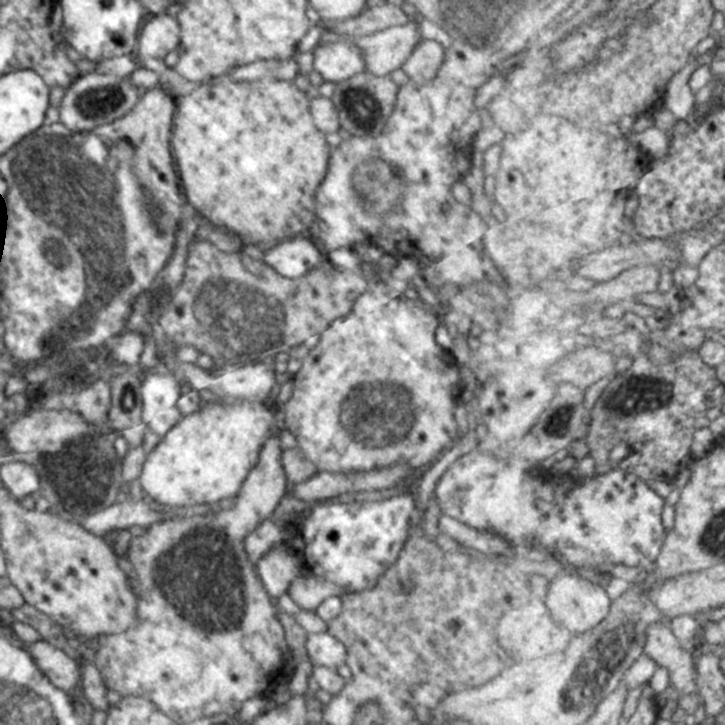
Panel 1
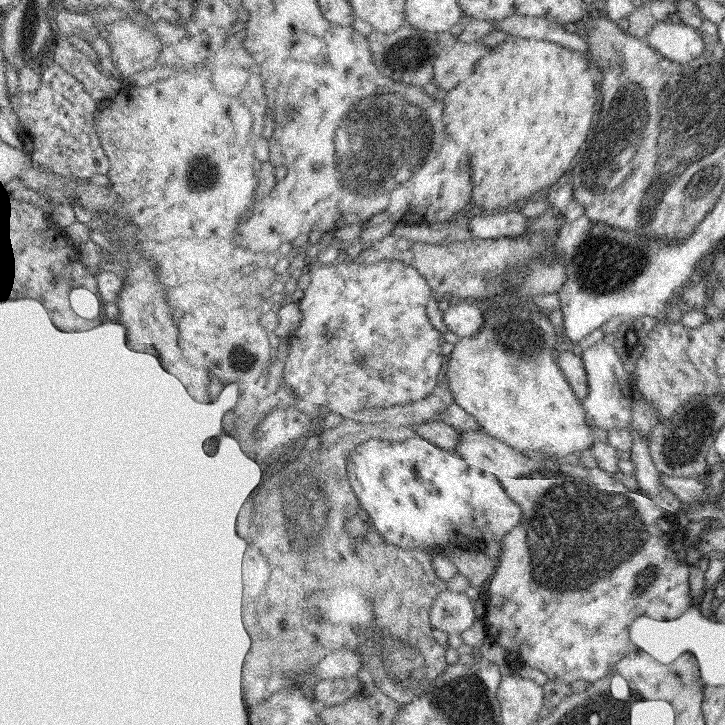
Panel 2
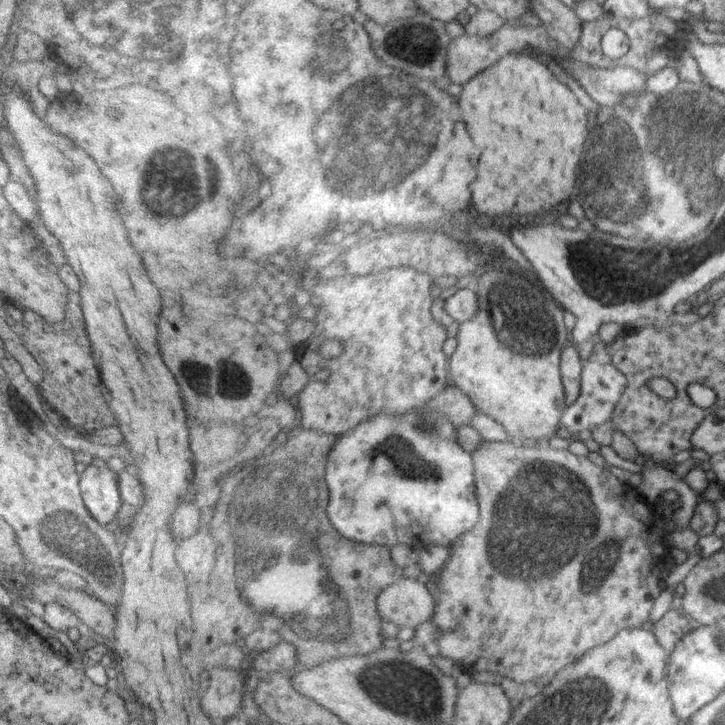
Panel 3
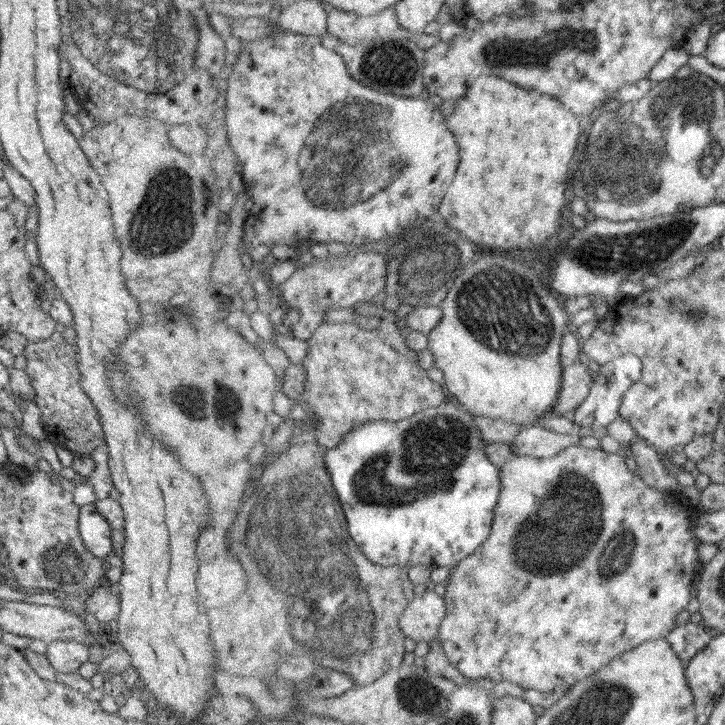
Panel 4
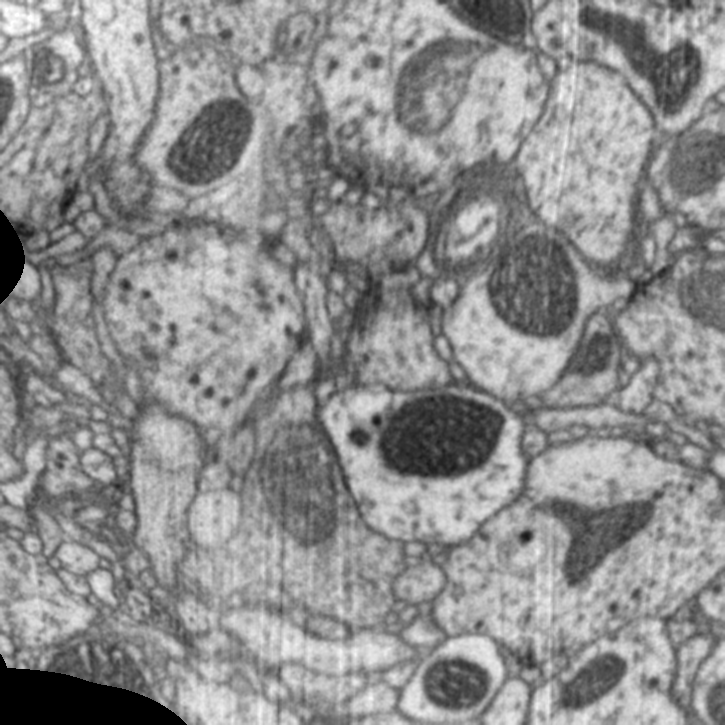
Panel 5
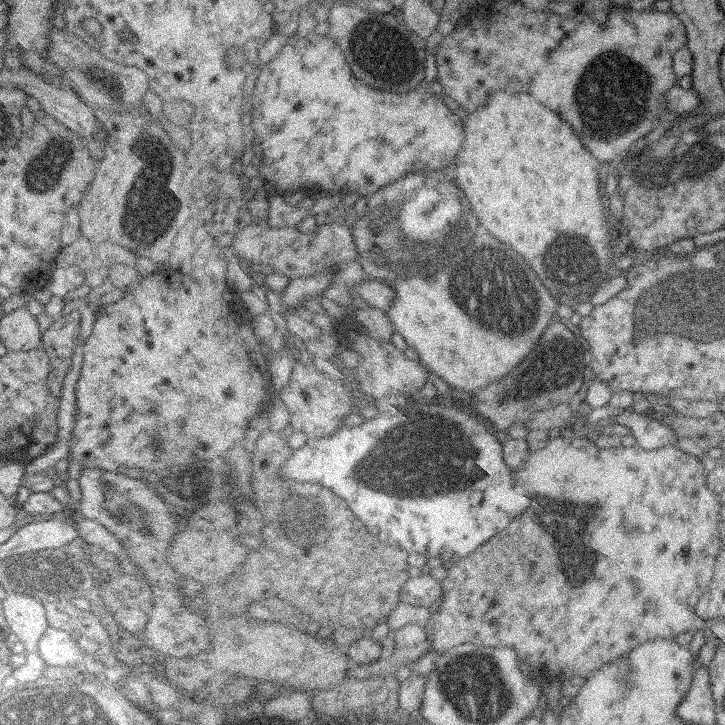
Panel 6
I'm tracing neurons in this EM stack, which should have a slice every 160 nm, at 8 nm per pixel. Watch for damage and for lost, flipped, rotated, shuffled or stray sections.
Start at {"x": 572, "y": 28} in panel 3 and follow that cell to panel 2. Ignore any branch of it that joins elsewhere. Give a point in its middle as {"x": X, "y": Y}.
{"x": 667, "y": 143}

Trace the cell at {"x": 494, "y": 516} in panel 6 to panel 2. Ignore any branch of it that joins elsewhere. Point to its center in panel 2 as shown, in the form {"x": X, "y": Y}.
{"x": 428, "y": 492}

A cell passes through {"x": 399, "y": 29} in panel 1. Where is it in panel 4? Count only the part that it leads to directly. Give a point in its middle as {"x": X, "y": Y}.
{"x": 351, "y": 29}

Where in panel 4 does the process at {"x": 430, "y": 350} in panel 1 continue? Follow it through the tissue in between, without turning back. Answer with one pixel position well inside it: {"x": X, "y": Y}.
{"x": 356, "y": 375}

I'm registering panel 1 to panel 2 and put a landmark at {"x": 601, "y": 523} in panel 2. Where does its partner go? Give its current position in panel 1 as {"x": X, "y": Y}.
{"x": 177, "y": 561}

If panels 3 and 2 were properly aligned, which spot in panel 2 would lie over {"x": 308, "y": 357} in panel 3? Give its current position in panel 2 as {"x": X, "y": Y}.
{"x": 309, "y": 341}

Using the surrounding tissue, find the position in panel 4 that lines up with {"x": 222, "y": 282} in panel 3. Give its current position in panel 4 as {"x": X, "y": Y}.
{"x": 210, "y": 295}

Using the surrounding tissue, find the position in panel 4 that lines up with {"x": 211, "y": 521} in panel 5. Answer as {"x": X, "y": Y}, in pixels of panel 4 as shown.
{"x": 214, "y": 590}

